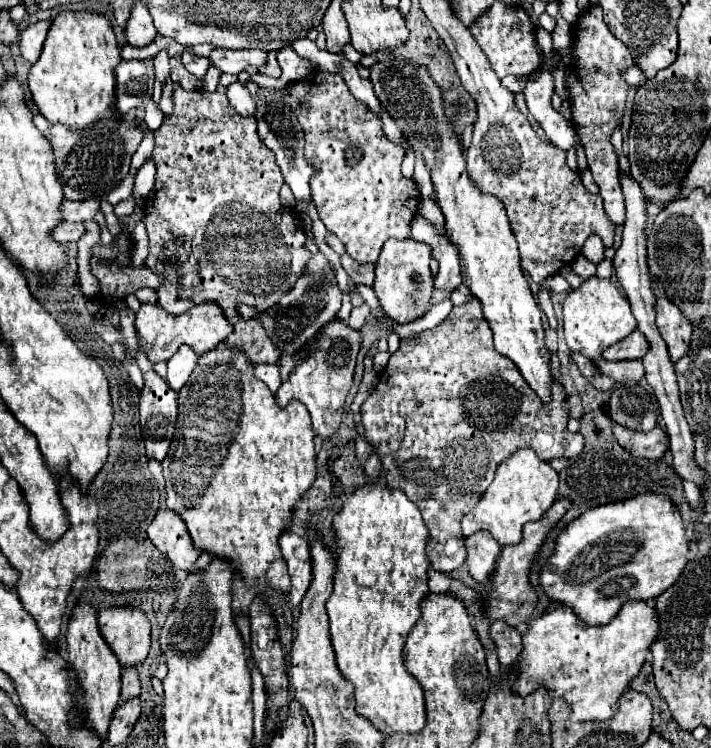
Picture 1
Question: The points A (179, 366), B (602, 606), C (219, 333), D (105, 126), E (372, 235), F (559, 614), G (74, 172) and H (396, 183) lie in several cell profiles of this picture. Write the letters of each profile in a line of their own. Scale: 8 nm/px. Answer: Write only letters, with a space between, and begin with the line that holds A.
A
B
C
D G
E H
F

